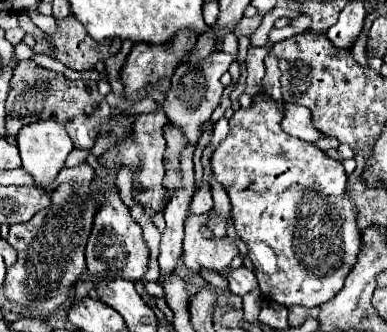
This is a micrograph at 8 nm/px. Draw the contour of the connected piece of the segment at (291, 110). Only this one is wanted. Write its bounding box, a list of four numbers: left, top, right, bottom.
[282,103,322,143]

